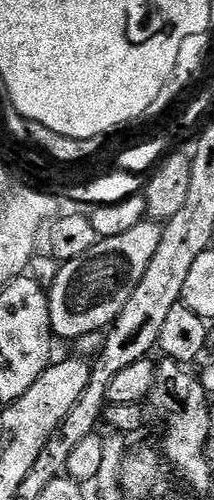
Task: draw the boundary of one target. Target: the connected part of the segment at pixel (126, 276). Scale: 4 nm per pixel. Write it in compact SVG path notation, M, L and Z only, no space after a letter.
M144 219L139 226L126 230L123 234L115 234L115 238L100 238L87 254L79 254L79 258L64 261L57 272L57 277L53 280L53 285L48 285L49 293L49 313L51 314L51 326L54 337L70 342L76 342L83 335L92 332L100 333L108 329L114 318L127 306L127 298L139 286L139 278L147 274L147 266L151 263L151 258L155 258L155 250L159 250L159 238L161 237L162 225L156 220Z

